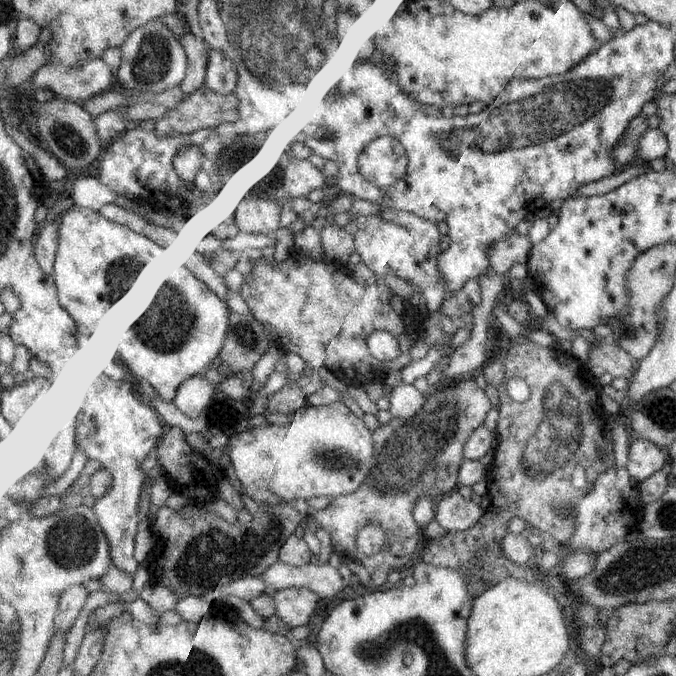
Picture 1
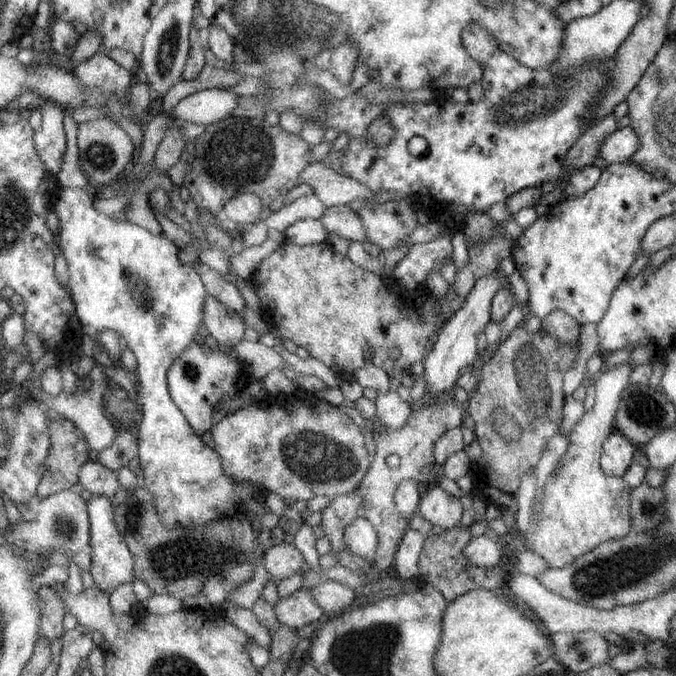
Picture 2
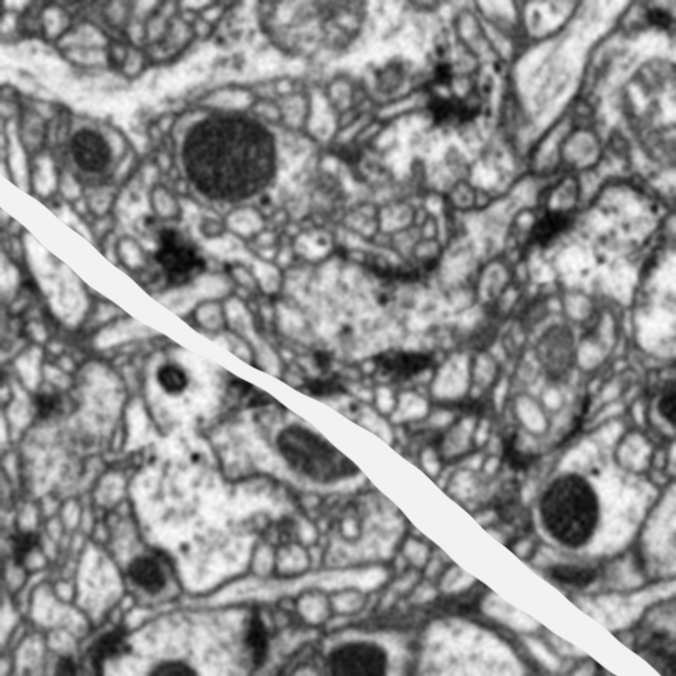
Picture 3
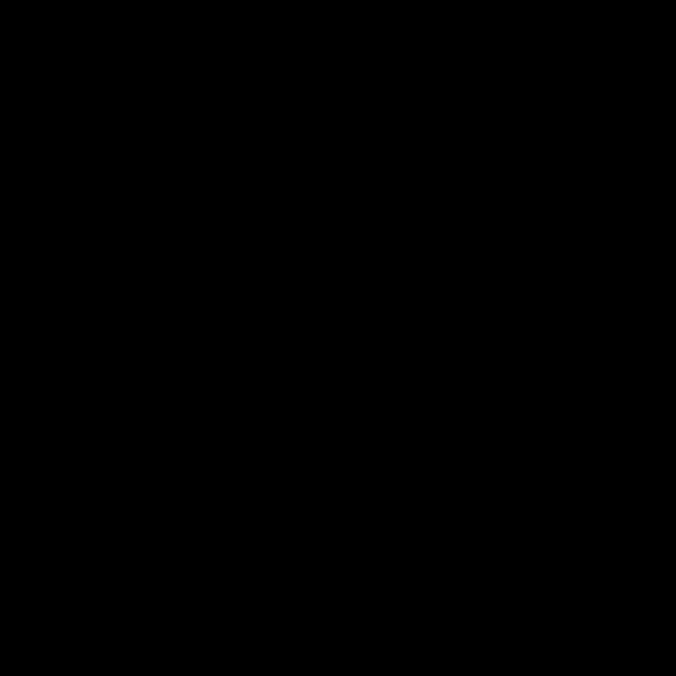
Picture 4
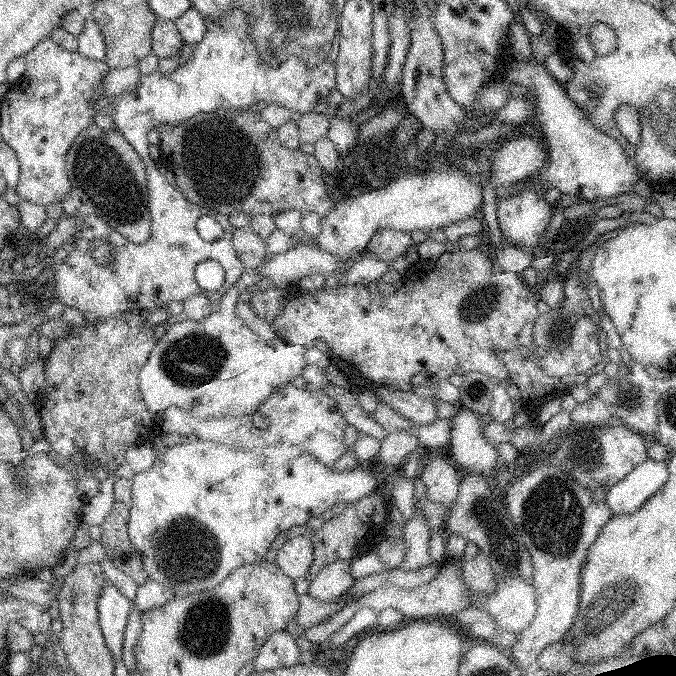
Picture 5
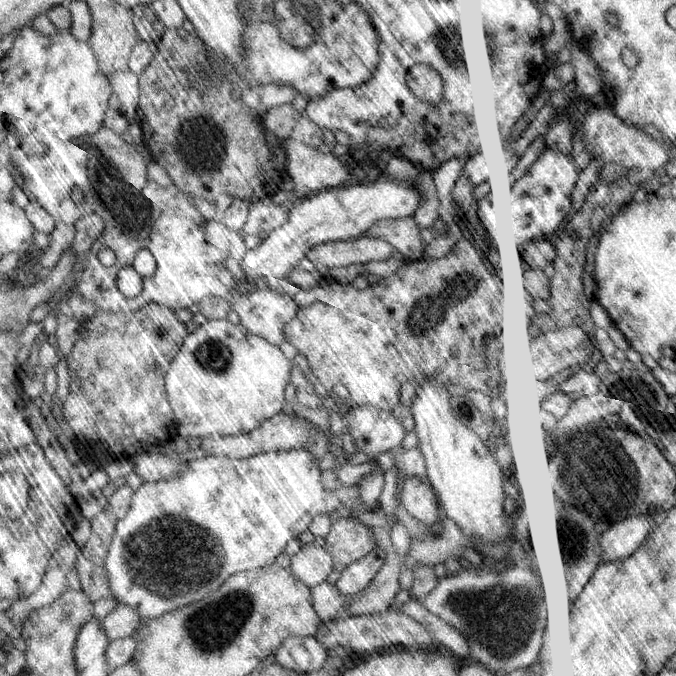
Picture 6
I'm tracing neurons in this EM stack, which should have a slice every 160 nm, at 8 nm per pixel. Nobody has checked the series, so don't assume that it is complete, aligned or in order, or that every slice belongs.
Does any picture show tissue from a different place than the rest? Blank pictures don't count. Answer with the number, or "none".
none

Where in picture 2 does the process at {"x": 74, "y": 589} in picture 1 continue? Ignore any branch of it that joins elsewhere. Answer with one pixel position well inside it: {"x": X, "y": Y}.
{"x": 53, "y": 611}

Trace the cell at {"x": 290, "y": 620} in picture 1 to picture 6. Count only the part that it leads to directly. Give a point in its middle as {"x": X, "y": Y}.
{"x": 357, "y": 577}

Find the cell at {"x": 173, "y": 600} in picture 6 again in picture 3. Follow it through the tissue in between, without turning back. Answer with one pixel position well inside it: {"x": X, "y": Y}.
{"x": 211, "y": 527}

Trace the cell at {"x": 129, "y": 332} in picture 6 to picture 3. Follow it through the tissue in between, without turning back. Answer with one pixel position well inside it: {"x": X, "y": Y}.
{"x": 75, "y": 425}

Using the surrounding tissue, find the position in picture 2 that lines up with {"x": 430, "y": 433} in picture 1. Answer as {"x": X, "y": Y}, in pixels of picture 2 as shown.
{"x": 413, "y": 430}

